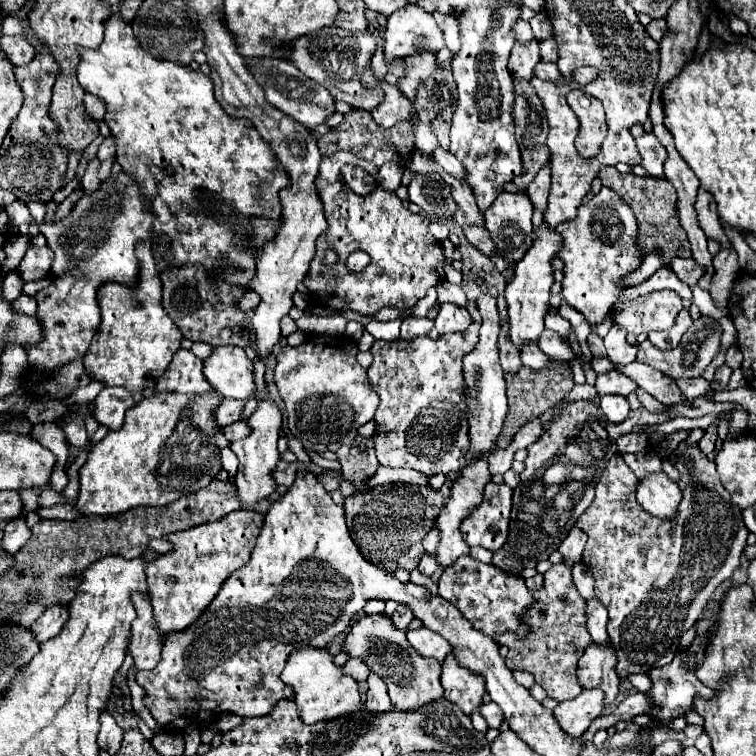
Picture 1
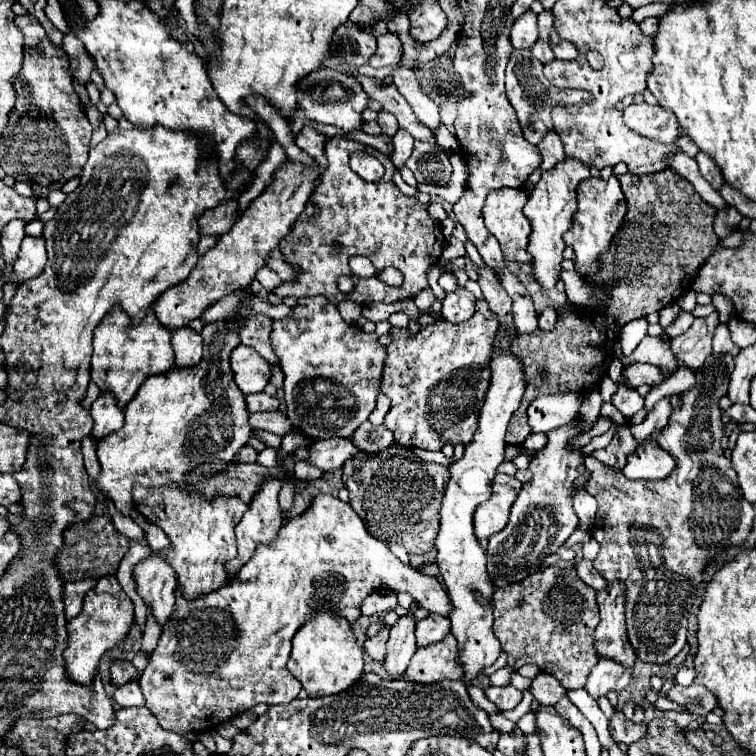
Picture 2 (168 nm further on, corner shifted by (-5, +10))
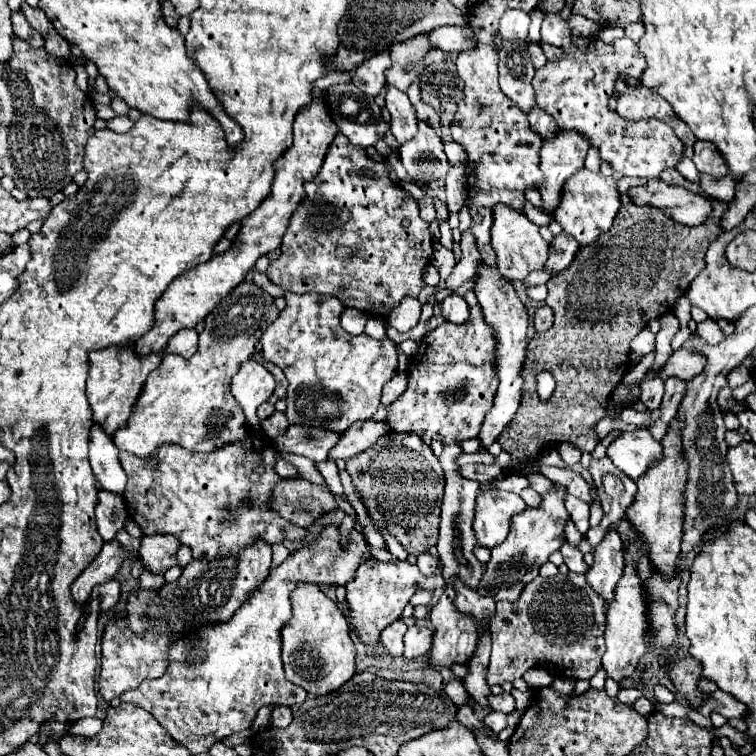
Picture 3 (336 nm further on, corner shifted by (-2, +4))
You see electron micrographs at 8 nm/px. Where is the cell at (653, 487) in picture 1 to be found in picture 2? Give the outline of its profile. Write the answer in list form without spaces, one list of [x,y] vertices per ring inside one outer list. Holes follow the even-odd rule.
[[[653,440],[639,442],[637,450],[627,456],[623,474],[631,480],[663,480],[675,468],[675,460]]]

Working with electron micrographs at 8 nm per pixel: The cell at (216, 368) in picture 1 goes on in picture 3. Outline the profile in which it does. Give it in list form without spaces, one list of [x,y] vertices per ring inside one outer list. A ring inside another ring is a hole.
[[[252,358],[240,364],[240,370],[232,378],[232,394],[242,406],[246,414],[248,426],[256,426],[260,430],[260,418],[256,416],[256,408],[270,398],[274,392],[274,378],[272,374]]]

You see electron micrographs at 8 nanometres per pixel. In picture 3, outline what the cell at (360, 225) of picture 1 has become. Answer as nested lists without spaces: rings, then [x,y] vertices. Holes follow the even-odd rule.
[[[338,132],[334,142],[330,144],[330,150],[326,152],[320,174],[314,182],[306,182],[304,190],[306,198],[292,214],[290,226],[284,234],[280,248],[282,254],[278,260],[270,262],[270,268],[266,272],[266,276],[276,286],[296,294],[306,294],[306,290],[314,290],[318,294],[338,296],[344,306],[360,306],[362,312],[384,318],[390,314],[392,308],[400,304],[402,296],[418,296],[418,292],[424,288],[424,268],[430,264],[434,252],[434,236],[428,230],[430,224],[420,218],[418,200],[400,186],[396,186],[388,178],[386,168],[366,154],[366,148],[352,146],[348,138]],[[364,168],[370,168],[374,172],[374,178],[362,176]],[[404,220],[410,220],[410,224],[402,226]]]

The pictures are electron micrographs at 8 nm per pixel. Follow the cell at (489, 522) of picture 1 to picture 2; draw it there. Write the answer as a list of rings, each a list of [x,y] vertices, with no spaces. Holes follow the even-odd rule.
[[[497,474],[491,482],[491,498],[475,510],[475,536],[477,538],[489,538],[495,532],[501,532],[509,520],[511,504],[515,502],[521,482],[515,476]]]

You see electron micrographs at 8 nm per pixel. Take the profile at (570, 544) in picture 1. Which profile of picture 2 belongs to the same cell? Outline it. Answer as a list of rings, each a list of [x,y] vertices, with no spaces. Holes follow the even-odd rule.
[[[577,490],[573,492],[573,506],[579,516],[579,530],[591,532],[595,524],[595,512],[597,512],[595,498],[587,490]]]

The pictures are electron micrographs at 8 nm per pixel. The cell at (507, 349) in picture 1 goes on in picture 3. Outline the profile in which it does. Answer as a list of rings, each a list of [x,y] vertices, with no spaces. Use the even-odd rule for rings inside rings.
[[[466,230],[462,234],[462,240],[460,240],[460,248],[462,248],[462,258],[460,262],[456,264],[454,272],[448,276],[446,280],[446,288],[458,292],[460,284],[462,282],[474,282],[480,274],[480,266],[482,266],[482,258],[480,258],[480,252],[476,250],[476,240],[474,236],[470,234],[470,230]]]

